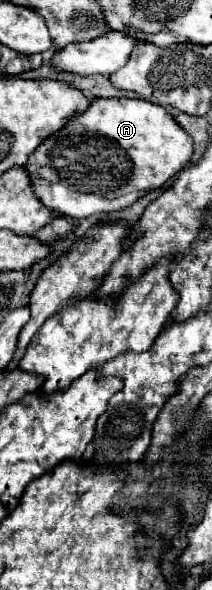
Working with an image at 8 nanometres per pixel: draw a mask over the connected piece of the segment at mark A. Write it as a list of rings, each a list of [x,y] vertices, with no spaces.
[[[128,97],[94,99],[88,111],[74,115],[74,119],[70,119],[70,123],[66,123],[62,131],[50,135],[42,143],[42,147],[38,147],[30,155],[26,169],[30,173],[30,179],[34,181],[34,193],[48,209],[58,215],[82,219],[98,213],[122,211],[146,193],[162,189],[180,169],[190,163],[192,153],[192,137],[160,105]]]

